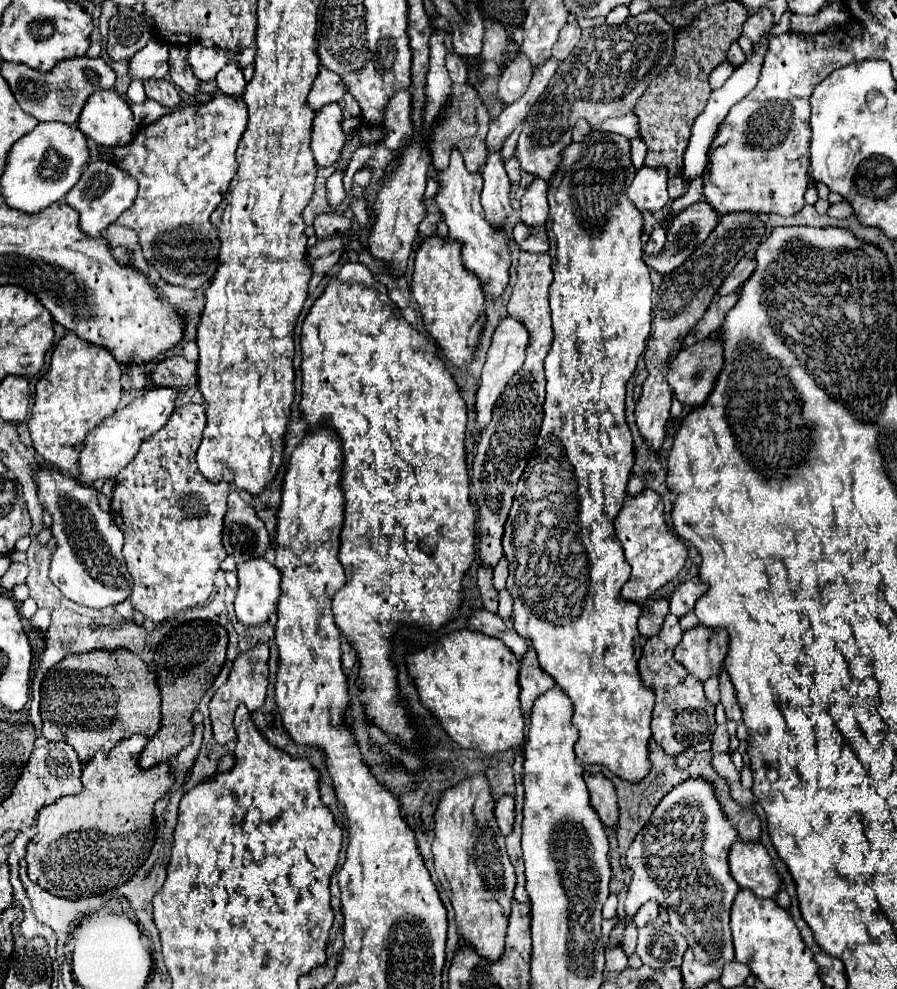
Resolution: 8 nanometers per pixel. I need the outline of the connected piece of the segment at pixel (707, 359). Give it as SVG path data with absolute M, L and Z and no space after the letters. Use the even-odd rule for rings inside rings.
M711 336L711 338L705 338L705 340L685 348L685 350L681 350L673 358L673 362L669 364L669 370L665 374L665 382L671 386L671 390L681 400L681 404L699 406L699 404L703 404L707 400L707 396L709 396L709 392L711 392L711 388L715 384L713 380L717 378L721 366L723 366L723 350L721 350L719 340L715 336ZM695 374L699 374L697 380L693 378Z

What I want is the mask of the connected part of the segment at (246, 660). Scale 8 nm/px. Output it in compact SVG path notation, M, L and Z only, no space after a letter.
M257 642L251 650L247 652L241 652L237 656L237 660L233 662L233 668L231 668L231 674L227 678L227 682L215 692L215 696L209 700L209 712L211 712L211 726L213 726L213 734L215 734L215 740L219 744L231 744L235 740L235 730L233 730L233 714L235 714L235 708L237 704L245 704L249 708L249 712L257 710L263 706L265 702L265 692L267 692L267 674L269 674L269 668L267 668L267 662L269 662L269 648L265 642Z

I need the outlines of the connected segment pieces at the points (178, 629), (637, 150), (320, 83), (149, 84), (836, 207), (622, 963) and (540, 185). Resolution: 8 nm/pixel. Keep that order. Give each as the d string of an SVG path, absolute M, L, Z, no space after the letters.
M207 620L181 622L163 636L153 656L155 674L159 676L161 684L161 728L155 736L149 738L141 754L141 768L151 768L155 764L167 762L169 758L177 756L185 746L189 746L193 736L191 714L197 708L197 702L203 698L203 694L211 688L217 672L221 670L225 662L225 648L227 630Z
M635 138L631 140L631 158L633 158L633 166L639 170L645 162L645 156L647 156L647 148L643 144L641 138Z
M319 66L315 84L307 96L307 104L311 110L319 110L321 106L325 106L329 102L339 102L345 92L347 92L347 88L335 72L327 70L325 66Z
M161 78L161 80L147 80L145 84L145 92L147 98L163 104L165 108L175 108L181 104L181 96L175 88L175 84L169 78Z
M843 200L839 204L831 204L829 210L827 210L827 214L835 216L835 218L847 218L847 216L853 214L853 208L851 208L851 204L847 200Z
M607 944L605 958L607 958L605 972L621 972L627 968L627 956L621 950L621 946L617 946L617 944Z
M535 178L527 192L521 198L521 222L527 226L543 226L549 214L547 204L547 188L549 184L541 178Z

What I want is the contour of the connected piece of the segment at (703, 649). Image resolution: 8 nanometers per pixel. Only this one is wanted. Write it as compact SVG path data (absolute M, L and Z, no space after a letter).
M699 624L683 634L675 648L675 660L689 672L689 676L705 682L721 674L727 648L729 640L725 630L709 630Z

